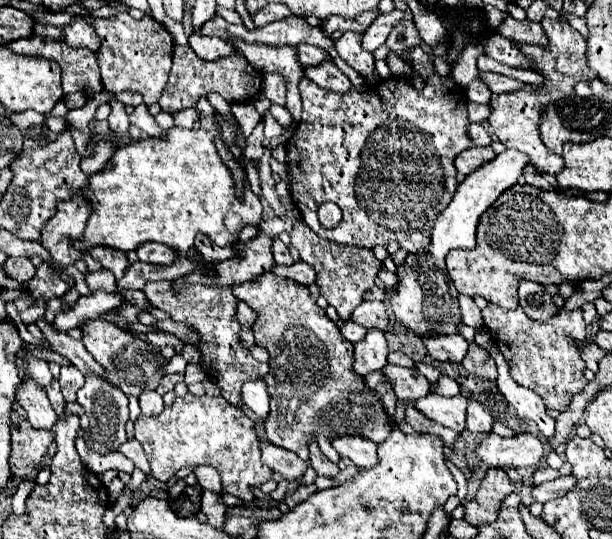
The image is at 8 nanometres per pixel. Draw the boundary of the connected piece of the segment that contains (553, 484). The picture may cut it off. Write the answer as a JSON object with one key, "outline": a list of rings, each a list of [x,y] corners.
{"outline":[[[561,476],[561,478],[557,478],[557,480],[551,480],[551,482],[543,482],[543,484],[539,484],[539,486],[533,486],[531,498],[533,498],[535,502],[545,504],[545,500],[563,496],[571,486],[573,486],[573,476]]]}

